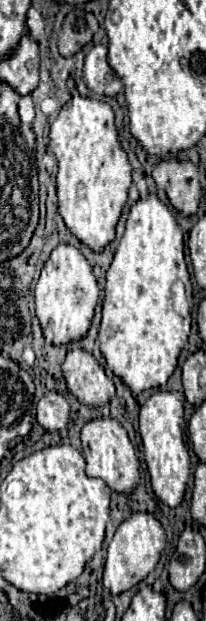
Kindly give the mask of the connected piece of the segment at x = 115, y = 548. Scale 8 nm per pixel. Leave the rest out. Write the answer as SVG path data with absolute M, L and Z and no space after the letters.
M132 512L116 530L110 546L108 546L108 556L104 564L104 586L112 594L120 594L140 580L144 580L154 566L160 560L160 554L166 546L166 532L160 520L152 512Z

